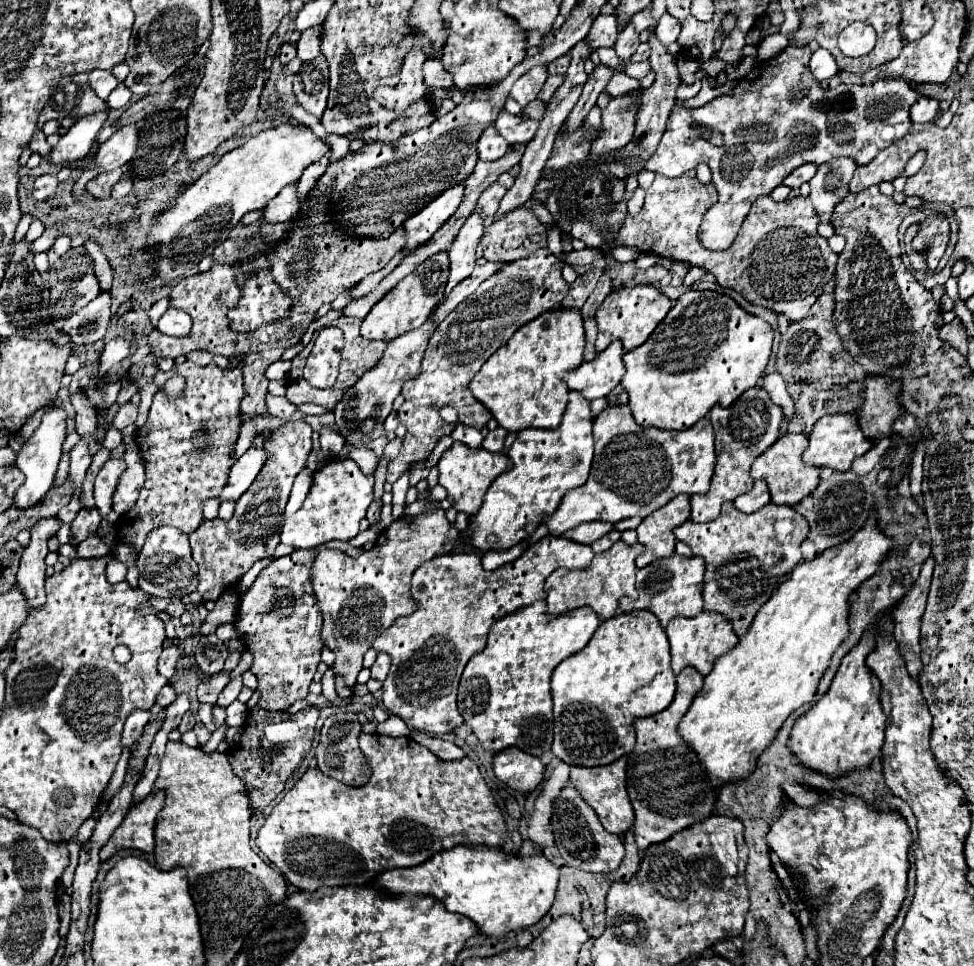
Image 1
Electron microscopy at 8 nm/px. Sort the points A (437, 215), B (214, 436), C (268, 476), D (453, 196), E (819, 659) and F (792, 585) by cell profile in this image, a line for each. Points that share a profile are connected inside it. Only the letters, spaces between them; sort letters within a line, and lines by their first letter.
A D
B
C
E F

